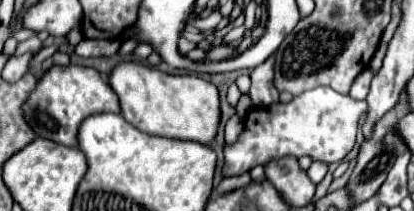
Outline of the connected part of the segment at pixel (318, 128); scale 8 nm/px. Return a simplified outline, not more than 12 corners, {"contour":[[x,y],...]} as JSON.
{"contour":[[328,86],[252,108],[224,176],[354,146],[364,100]]}

